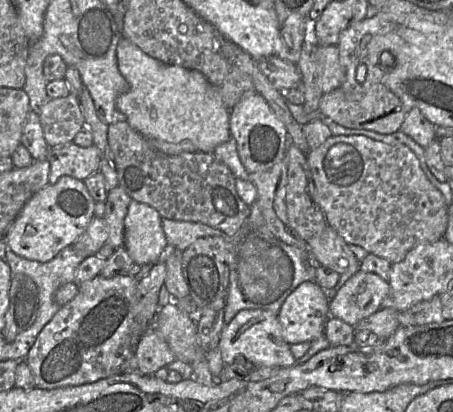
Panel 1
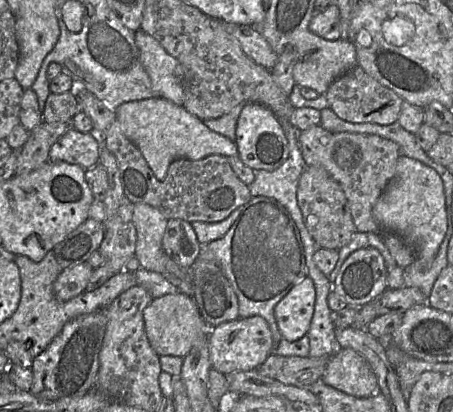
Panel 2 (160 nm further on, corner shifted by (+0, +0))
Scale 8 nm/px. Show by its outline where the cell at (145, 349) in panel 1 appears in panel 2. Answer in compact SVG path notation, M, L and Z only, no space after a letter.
M176 291L159 298L152 298L143 311L145 335L158 356L185 357L192 347L208 339L208 325L202 318L194 299Z

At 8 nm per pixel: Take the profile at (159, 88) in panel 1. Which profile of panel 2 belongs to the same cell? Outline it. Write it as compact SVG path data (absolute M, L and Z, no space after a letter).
M136 31L134 39L141 64L150 78L155 97L161 97L182 106L184 103L182 64L145 32Z

